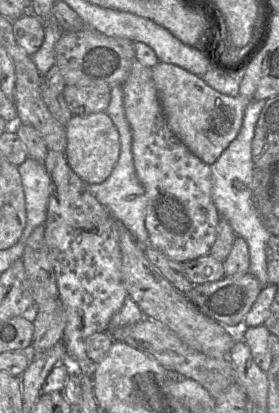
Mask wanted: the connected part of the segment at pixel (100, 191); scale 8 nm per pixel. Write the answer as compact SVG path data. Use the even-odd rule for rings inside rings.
M116 85L111 88L110 102L105 112L111 118L119 133L120 155L111 175L105 181L96 184L85 183L85 186L111 215L131 232L136 241L144 247L149 244L149 234L145 226L147 197L134 166L132 131L125 116L122 85Z

